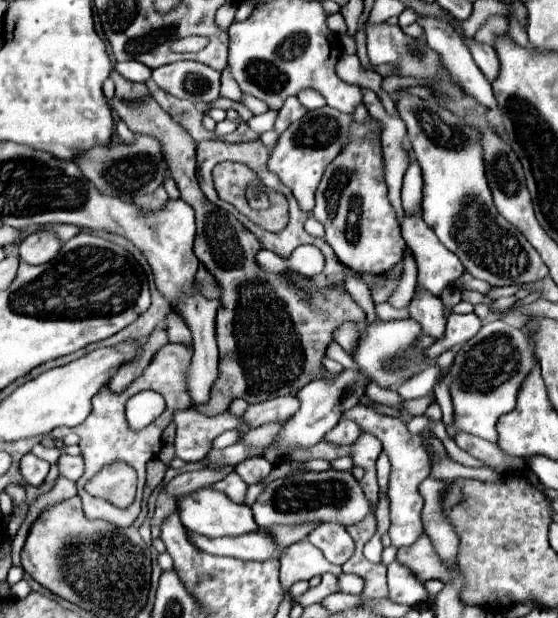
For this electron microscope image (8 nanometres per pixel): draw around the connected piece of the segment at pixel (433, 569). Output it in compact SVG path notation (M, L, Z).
M420 536L418 542L414 542L408 548L400 548L396 560L406 566L420 582L426 580L450 580L450 576L454 576L454 572L450 572L442 560L438 560L438 554L434 552L434 546L428 542L428 536Z

